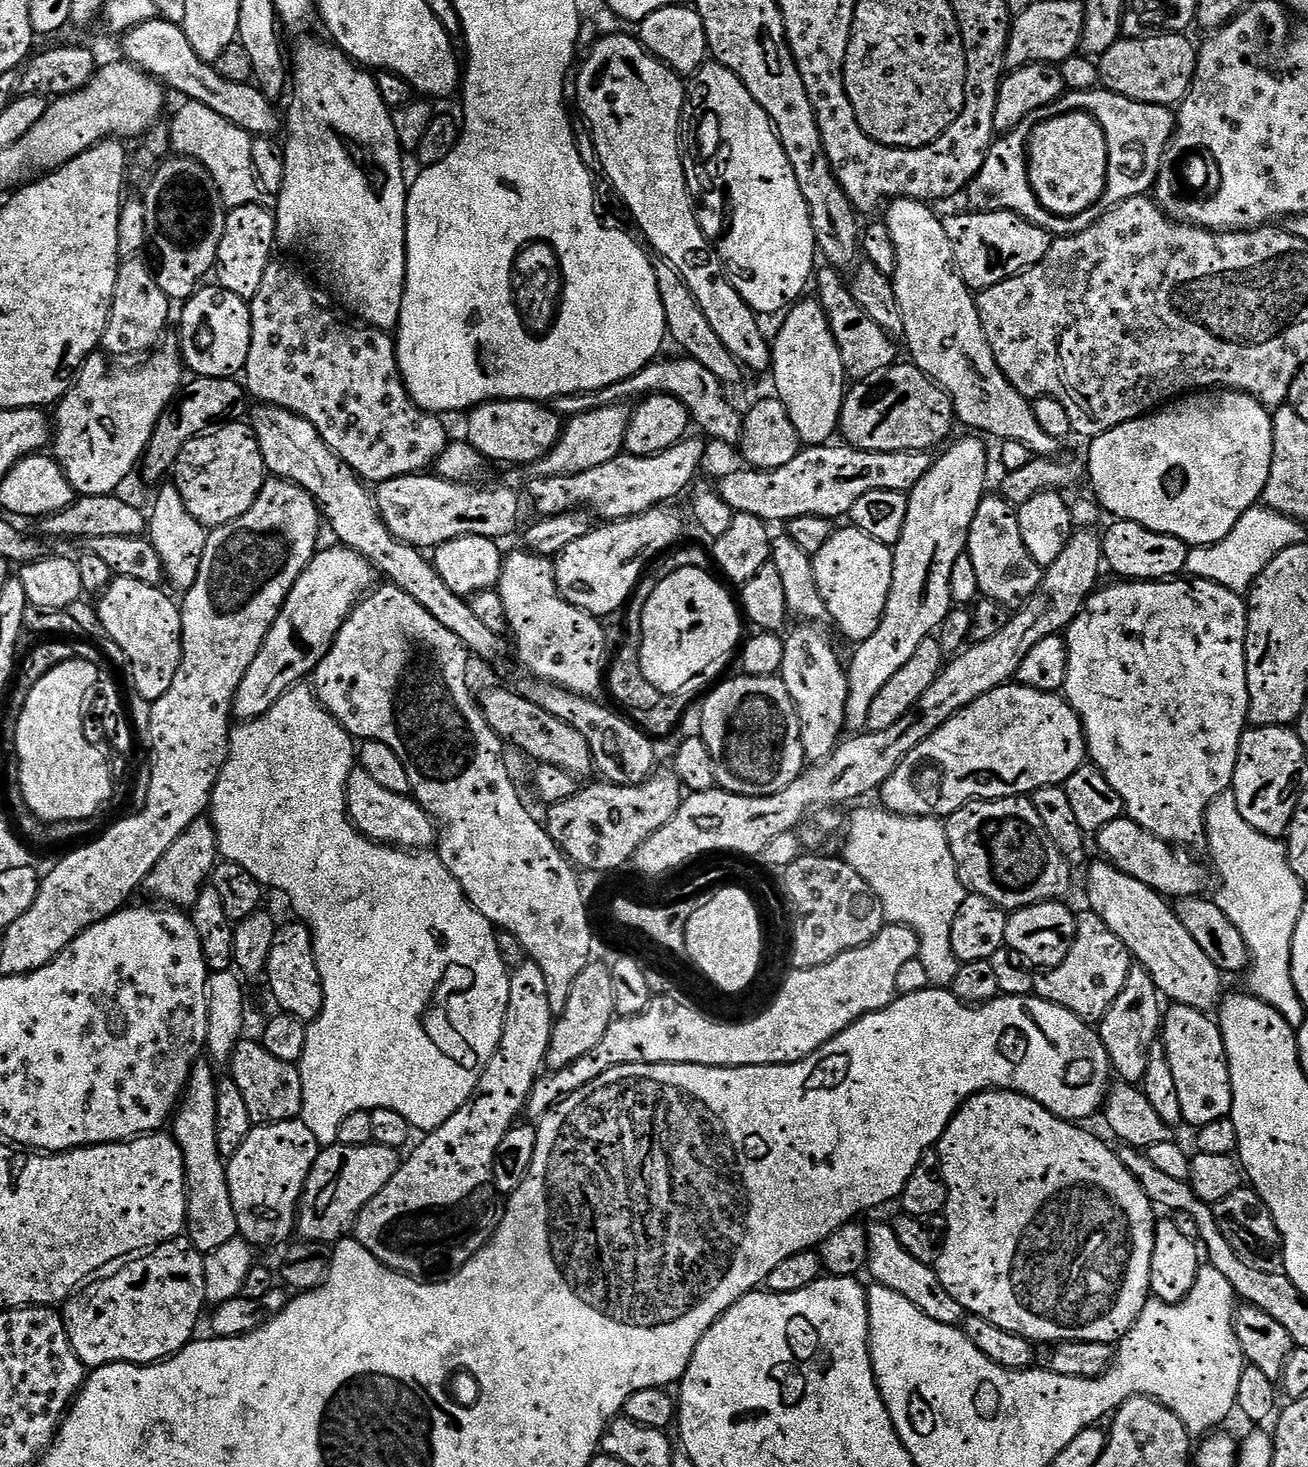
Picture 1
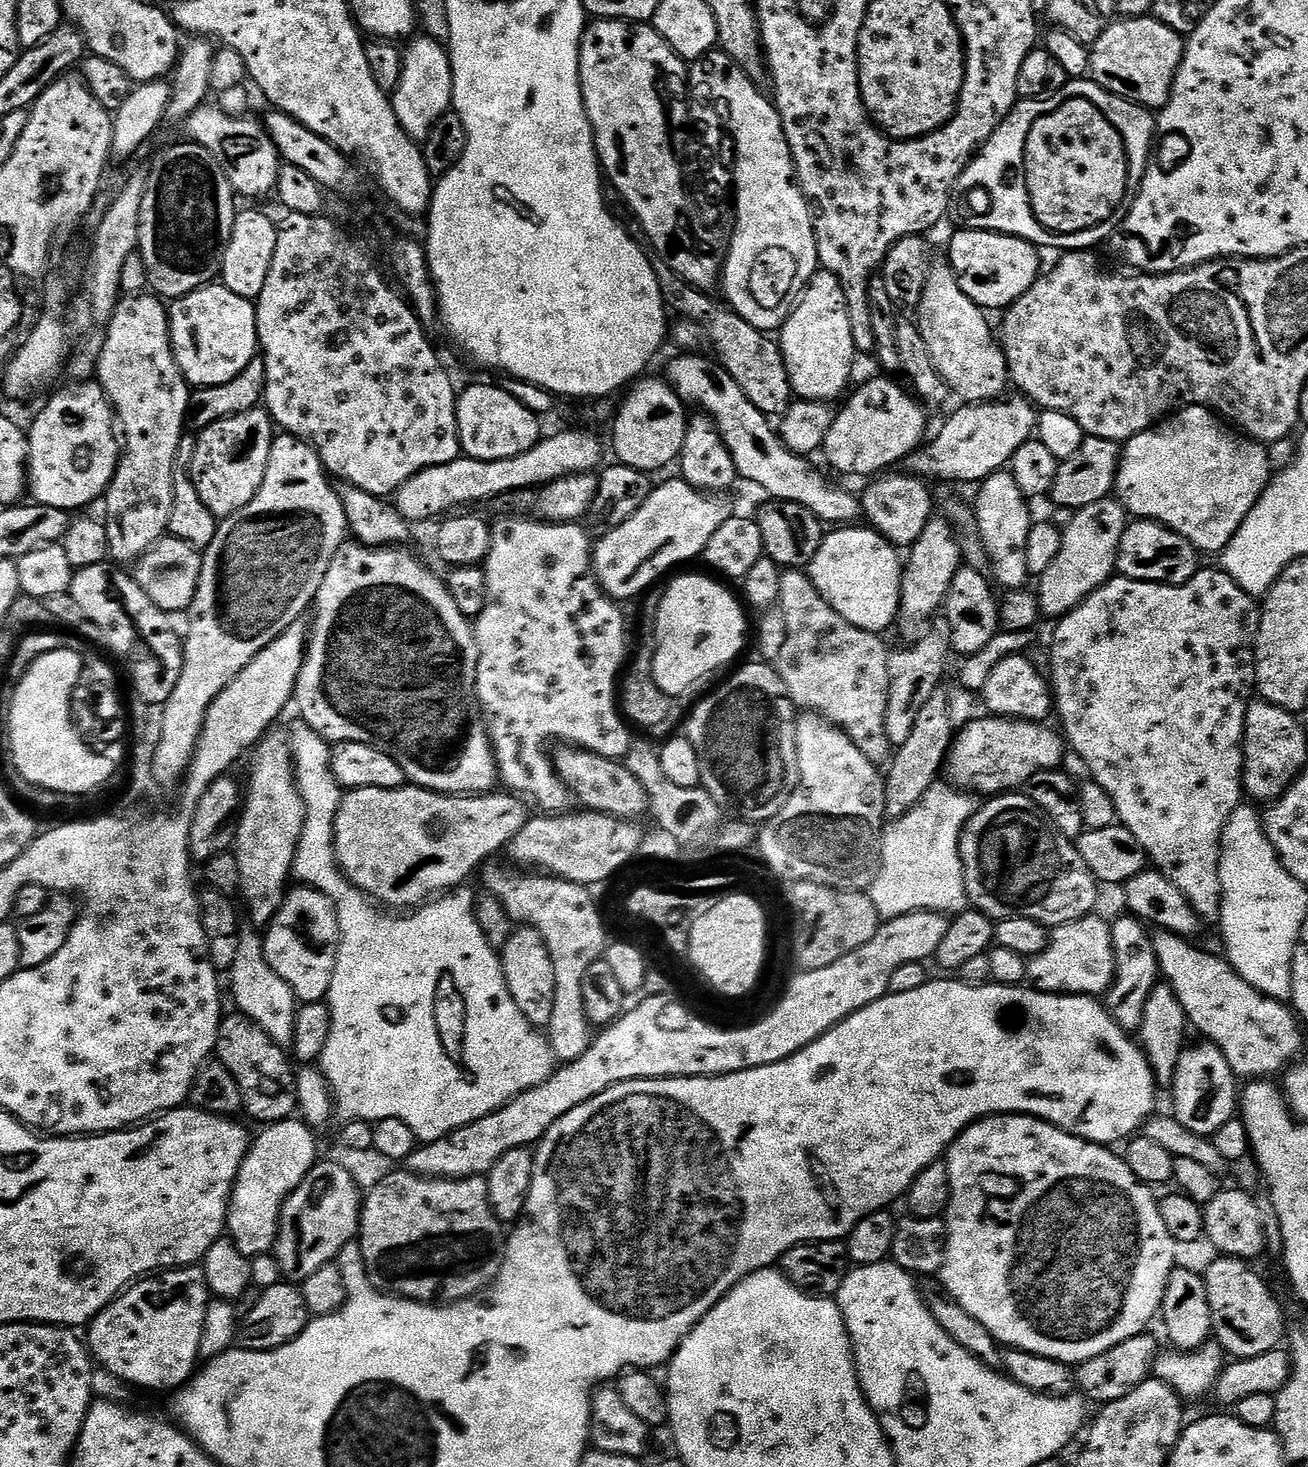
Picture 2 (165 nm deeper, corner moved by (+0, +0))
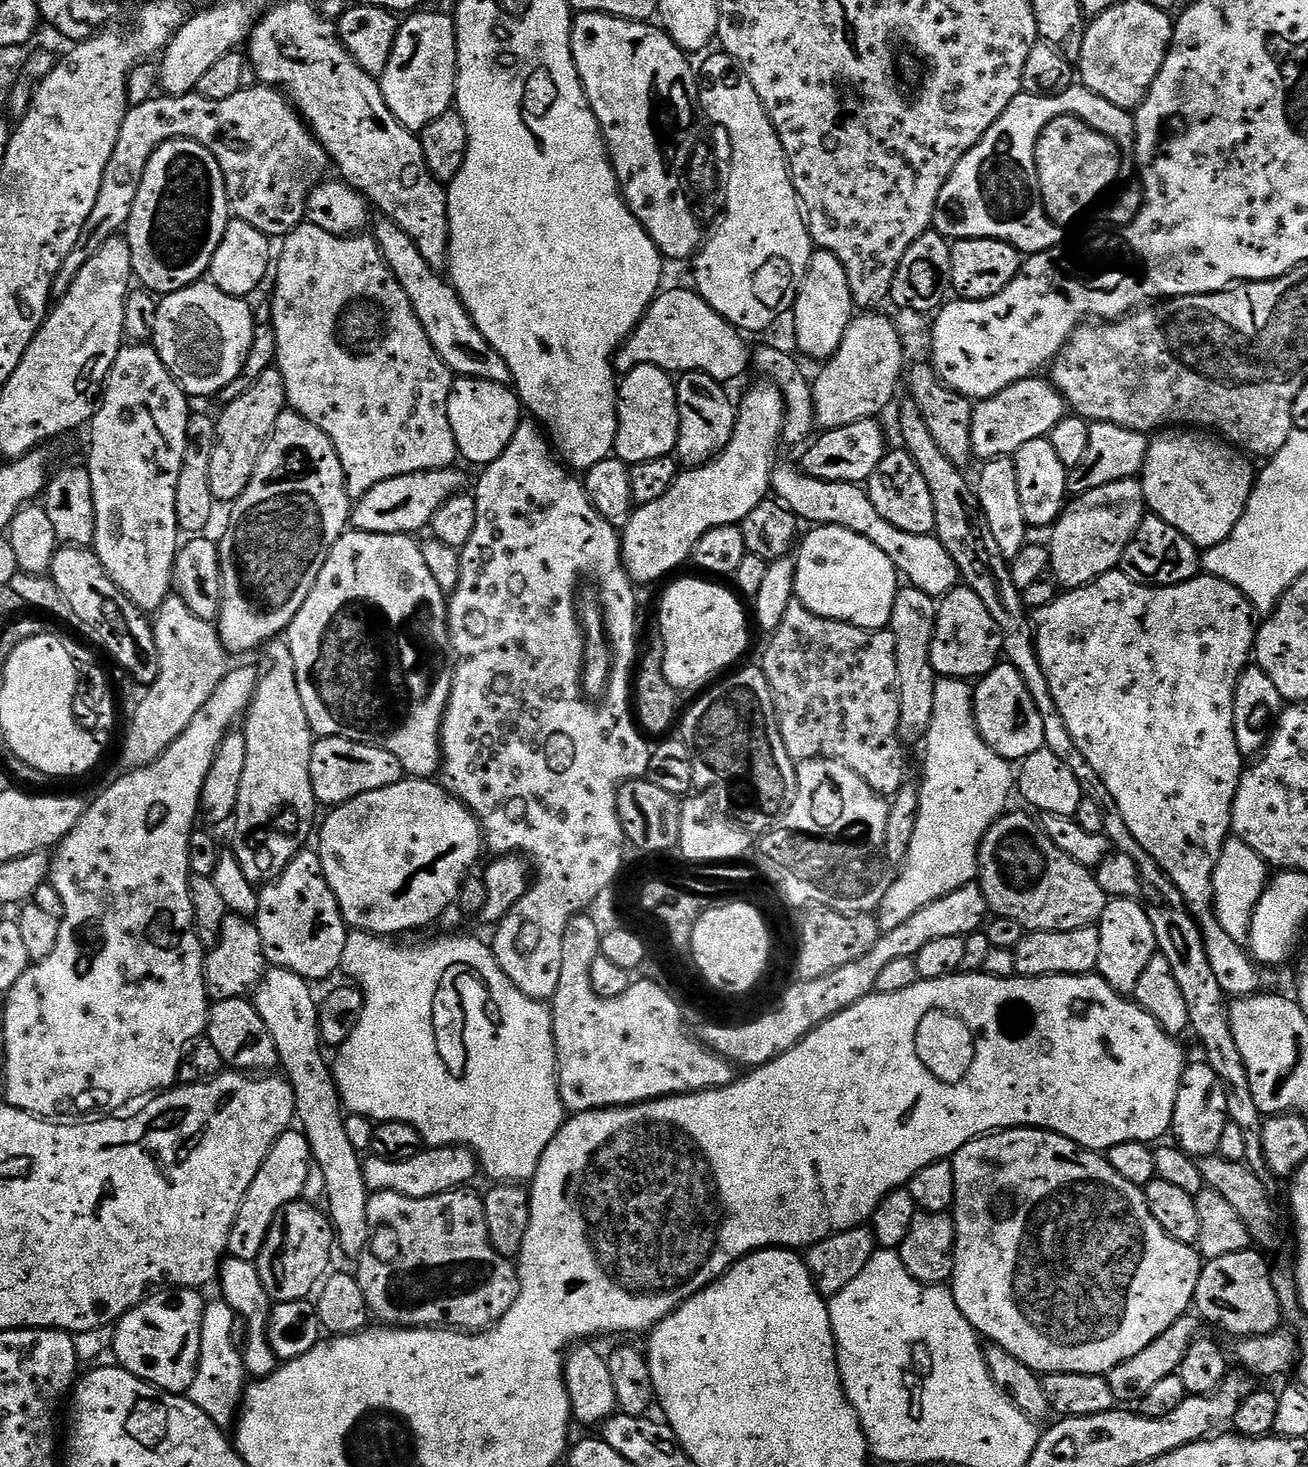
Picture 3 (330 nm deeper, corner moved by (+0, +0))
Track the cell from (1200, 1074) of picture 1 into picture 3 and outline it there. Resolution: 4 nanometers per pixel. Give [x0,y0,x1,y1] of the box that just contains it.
[1170,1063,1229,1158]

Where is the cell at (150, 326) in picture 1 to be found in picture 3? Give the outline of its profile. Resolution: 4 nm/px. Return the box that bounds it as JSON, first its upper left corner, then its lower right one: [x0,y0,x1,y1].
[86,342,190,614]

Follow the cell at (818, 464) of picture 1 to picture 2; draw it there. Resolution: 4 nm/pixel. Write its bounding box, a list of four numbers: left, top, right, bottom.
[908,394,1038,486]

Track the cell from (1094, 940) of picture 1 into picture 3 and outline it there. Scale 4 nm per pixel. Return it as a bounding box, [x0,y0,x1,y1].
[983,926,1098,980]

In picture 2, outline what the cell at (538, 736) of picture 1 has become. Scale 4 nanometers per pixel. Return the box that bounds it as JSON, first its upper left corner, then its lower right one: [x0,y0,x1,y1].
[554,746,649,821]

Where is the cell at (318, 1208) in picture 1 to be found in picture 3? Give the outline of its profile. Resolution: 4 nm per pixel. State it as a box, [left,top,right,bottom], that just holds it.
[255,1203,337,1304]

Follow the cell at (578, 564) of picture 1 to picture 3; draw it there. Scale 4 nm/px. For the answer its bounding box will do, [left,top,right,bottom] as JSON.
[620,382,784,585]

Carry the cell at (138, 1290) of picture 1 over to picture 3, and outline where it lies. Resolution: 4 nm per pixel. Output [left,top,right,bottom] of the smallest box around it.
[110,1288,206,1393]

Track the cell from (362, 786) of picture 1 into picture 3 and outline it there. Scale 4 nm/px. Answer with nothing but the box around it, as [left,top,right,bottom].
[318,778,482,938]

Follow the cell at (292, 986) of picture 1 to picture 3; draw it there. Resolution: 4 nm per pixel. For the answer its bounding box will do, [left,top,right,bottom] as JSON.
[254,850,349,982]

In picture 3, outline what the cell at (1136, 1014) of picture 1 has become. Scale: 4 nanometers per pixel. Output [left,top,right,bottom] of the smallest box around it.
[1095,898,1158,993]

